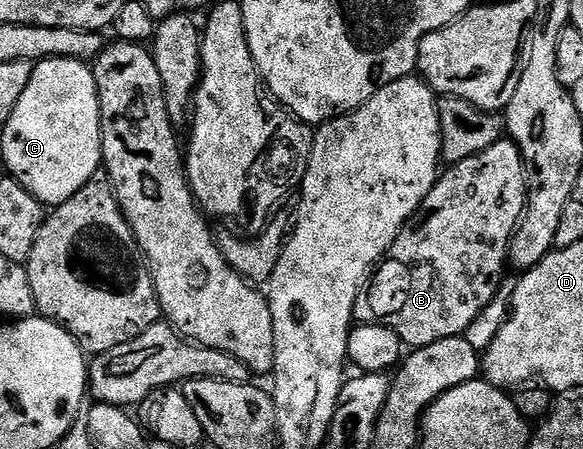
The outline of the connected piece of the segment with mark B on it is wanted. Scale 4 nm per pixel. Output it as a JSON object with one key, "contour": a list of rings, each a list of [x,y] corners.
{"contour":[[[497,142],[476,156],[468,156],[468,160],[453,163],[447,170],[428,192],[417,214],[398,233],[386,257],[373,271],[364,294],[369,321],[392,328],[406,348],[462,336],[477,314],[500,294],[502,273],[508,270],[510,242],[526,213],[528,171],[516,143]]]}

